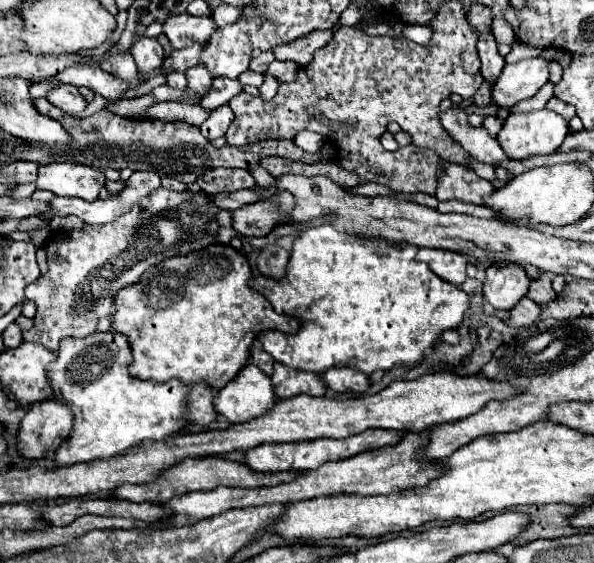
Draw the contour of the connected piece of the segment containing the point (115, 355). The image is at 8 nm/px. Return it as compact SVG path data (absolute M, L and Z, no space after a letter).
M93 332L85 338L63 338L57 358L53 364L49 364L49 380L53 388L53 396L61 402L65 402L73 414L73 430L67 440L61 442L61 446L55 450L55 464L57 466L71 466L79 462L91 462L99 458L113 458L117 454L127 452L133 446L139 446L143 440L165 440L179 430L187 426L185 410L187 410L187 398L189 398L189 386L185 386L181 380L173 378L169 382L153 382L153 380L141 380L127 372L129 364L133 362L129 338L121 332Z

